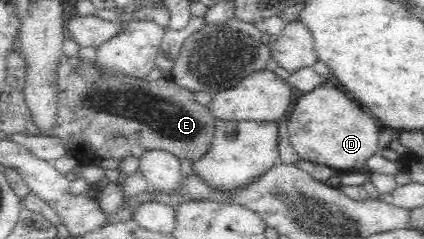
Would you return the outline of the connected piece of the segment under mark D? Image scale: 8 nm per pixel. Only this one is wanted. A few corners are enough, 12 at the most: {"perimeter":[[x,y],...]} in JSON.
{"perimeter":[[332,79],[286,122],[300,159],[338,173],[379,152],[378,120]]}

